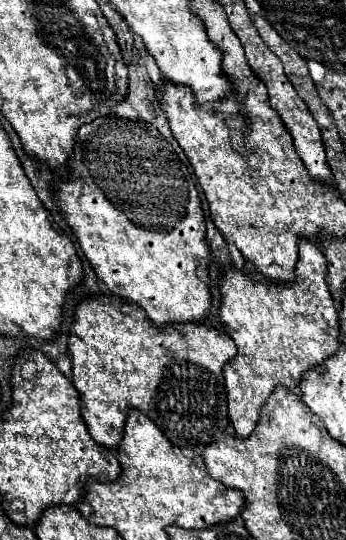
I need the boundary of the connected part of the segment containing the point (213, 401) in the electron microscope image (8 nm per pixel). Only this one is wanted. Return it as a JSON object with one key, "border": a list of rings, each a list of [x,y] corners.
{"border":[[[100,295],[78,305],[68,349],[72,357],[72,383],[80,395],[84,423],[88,425],[94,441],[106,445],[108,449],[116,449],[122,441],[126,415],[130,409],[138,409],[148,415],[166,433],[166,437],[190,457],[200,457],[206,445],[230,435],[226,385],[222,373],[224,365],[236,357],[236,345],[226,333],[192,323],[168,325],[160,331],[152,325],[140,305],[112,295]]]}

